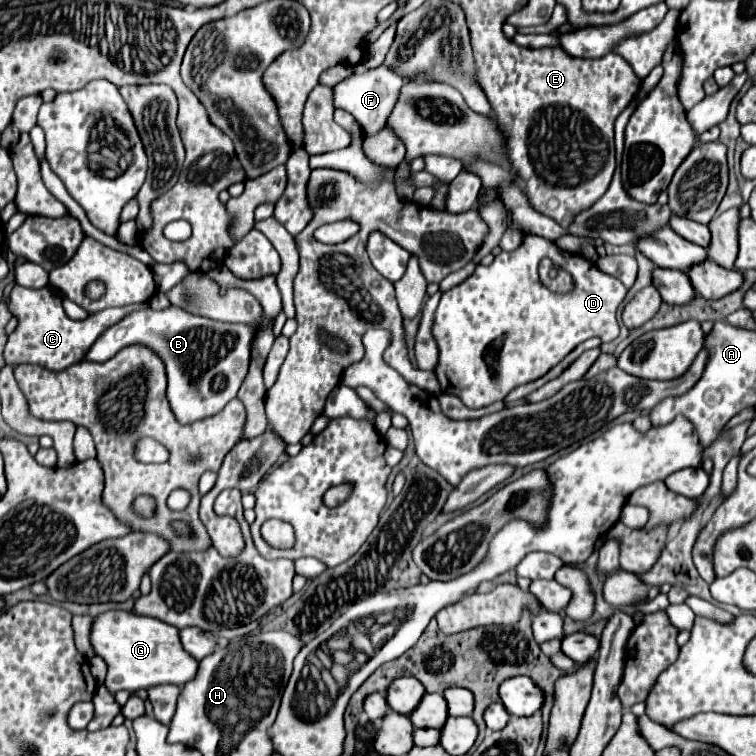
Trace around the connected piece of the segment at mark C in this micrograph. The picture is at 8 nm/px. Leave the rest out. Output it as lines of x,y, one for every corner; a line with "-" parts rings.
13,286
7,302
9,310
13,316
19,318
19,326
15,328
13,334
9,334
7,346
5,346
5,362
11,366
19,364
39,364
51,372
61,372
69,368
71,364
77,364
85,358
89,348
95,344
97,336
105,332
105,328
111,328
117,324
117,320
123,320
135,310
145,310
149,304
129,304
129,306
119,306
119,308
107,308
91,318
85,320
71,320
61,306
61,298
53,296
49,288
23,288
23,286

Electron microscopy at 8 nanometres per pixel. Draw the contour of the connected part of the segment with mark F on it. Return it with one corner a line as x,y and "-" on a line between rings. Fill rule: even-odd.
375,68
367,74
351,74
335,86
335,108
345,108
351,112
359,120
367,138
375,136
379,130
383,130
389,112
393,112
393,104
397,104
397,92
401,92
403,84
405,82
387,68

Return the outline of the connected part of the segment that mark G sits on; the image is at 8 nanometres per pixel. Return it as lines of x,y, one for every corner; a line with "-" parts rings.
111,610
99,614
93,620
91,644
95,654
107,662
105,688
111,694
119,690
133,692
137,688
153,688
159,684
185,686
189,680
193,680
199,668
199,662
181,648
179,630
175,626
133,612

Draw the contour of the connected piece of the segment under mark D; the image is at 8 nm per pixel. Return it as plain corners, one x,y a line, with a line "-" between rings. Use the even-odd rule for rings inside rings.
523,234
523,242
519,248
501,252
489,266
479,264
465,282
443,292
433,324
433,336
439,344
439,364
435,368
439,384
443,392
457,394
467,408
483,408
493,402
505,400
505,396
513,388
545,376
585,338
599,336
603,342
615,340
619,336
617,308
625,300
625,296
627,288
617,278
601,272
585,256
565,252
555,242
543,236
-
545,256
555,258
561,268
575,268
573,292
555,294
541,284
537,266

